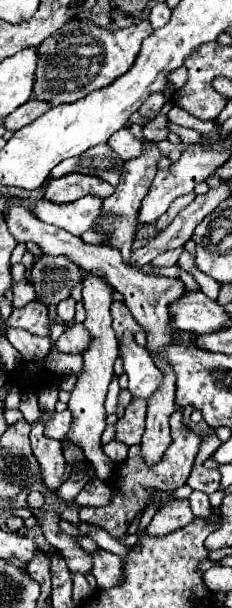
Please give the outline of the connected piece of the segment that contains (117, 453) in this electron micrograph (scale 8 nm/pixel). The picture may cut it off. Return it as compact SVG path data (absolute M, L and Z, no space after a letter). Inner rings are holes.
M113 440L103 446L103 452L112 462L120 463L127 457L128 446L118 440Z

